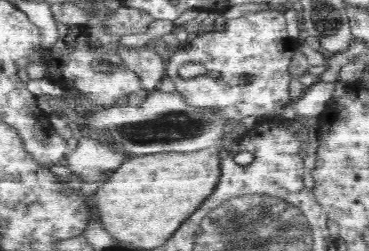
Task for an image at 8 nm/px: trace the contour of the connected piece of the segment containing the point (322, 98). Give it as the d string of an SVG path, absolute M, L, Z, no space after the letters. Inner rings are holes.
M316 80L314 84L305 88L302 96L293 102L297 117L314 117L322 114L328 101L334 95L335 83L324 83Z

